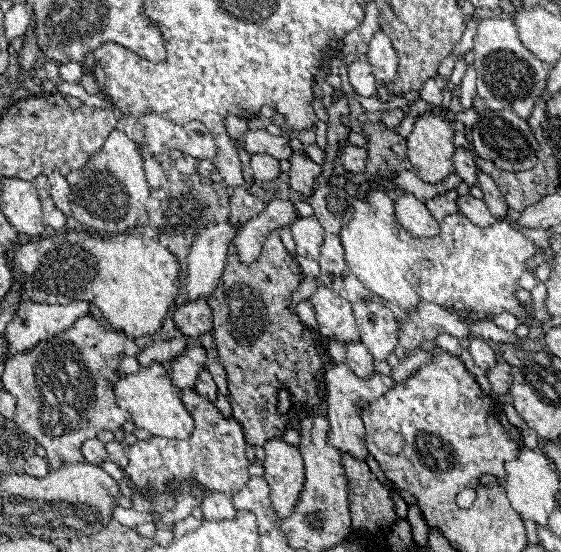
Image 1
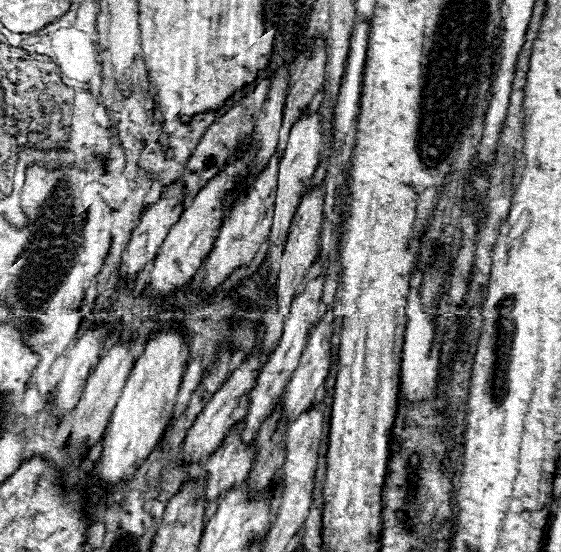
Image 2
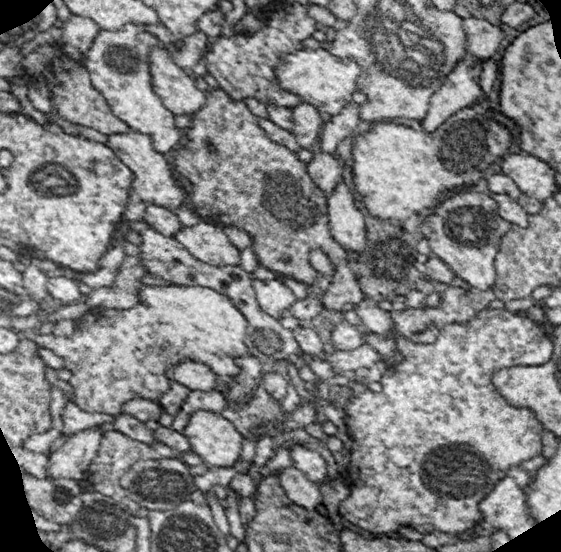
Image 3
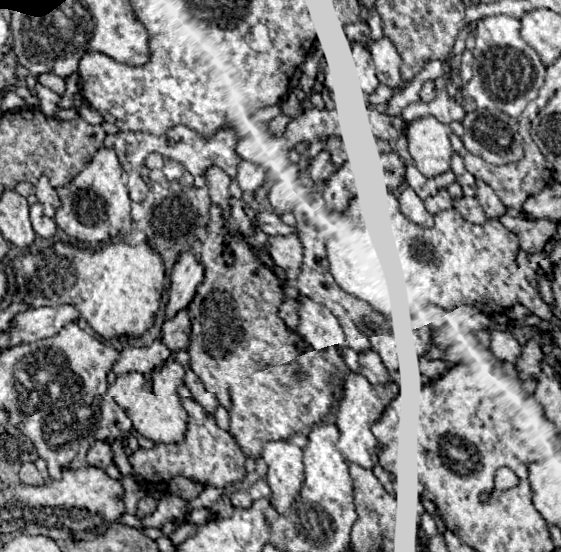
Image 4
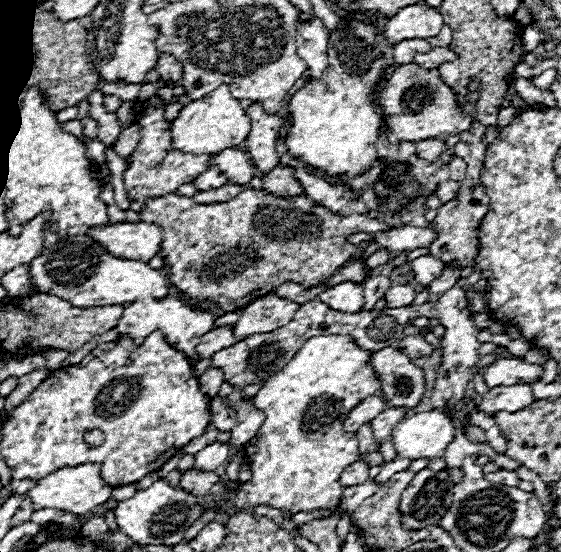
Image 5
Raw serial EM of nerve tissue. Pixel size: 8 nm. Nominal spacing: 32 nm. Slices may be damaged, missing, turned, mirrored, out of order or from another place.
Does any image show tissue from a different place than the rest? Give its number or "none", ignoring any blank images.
2

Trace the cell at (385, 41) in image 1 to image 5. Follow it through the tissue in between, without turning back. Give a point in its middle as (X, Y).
(512, 399)

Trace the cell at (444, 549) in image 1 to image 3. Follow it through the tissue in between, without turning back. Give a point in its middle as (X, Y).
(3, 101)

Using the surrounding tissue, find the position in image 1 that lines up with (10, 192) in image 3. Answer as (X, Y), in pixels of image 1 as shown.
(478, 465)

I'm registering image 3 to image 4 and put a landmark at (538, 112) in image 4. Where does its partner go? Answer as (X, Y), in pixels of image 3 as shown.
(135, 527)

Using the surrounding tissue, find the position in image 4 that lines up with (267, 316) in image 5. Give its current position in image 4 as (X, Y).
(323, 328)

